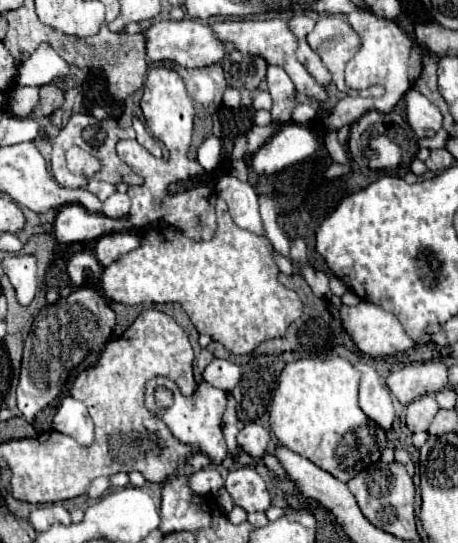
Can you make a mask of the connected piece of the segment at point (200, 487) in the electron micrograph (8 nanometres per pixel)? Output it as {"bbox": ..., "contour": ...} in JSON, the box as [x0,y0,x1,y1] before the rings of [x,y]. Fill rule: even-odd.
{"bbox":[190,469,224,496],"contour":[[[217,469],[198,470],[190,476],[190,490],[194,490],[196,494],[216,496],[216,492],[222,487],[224,487],[224,480]]]}

